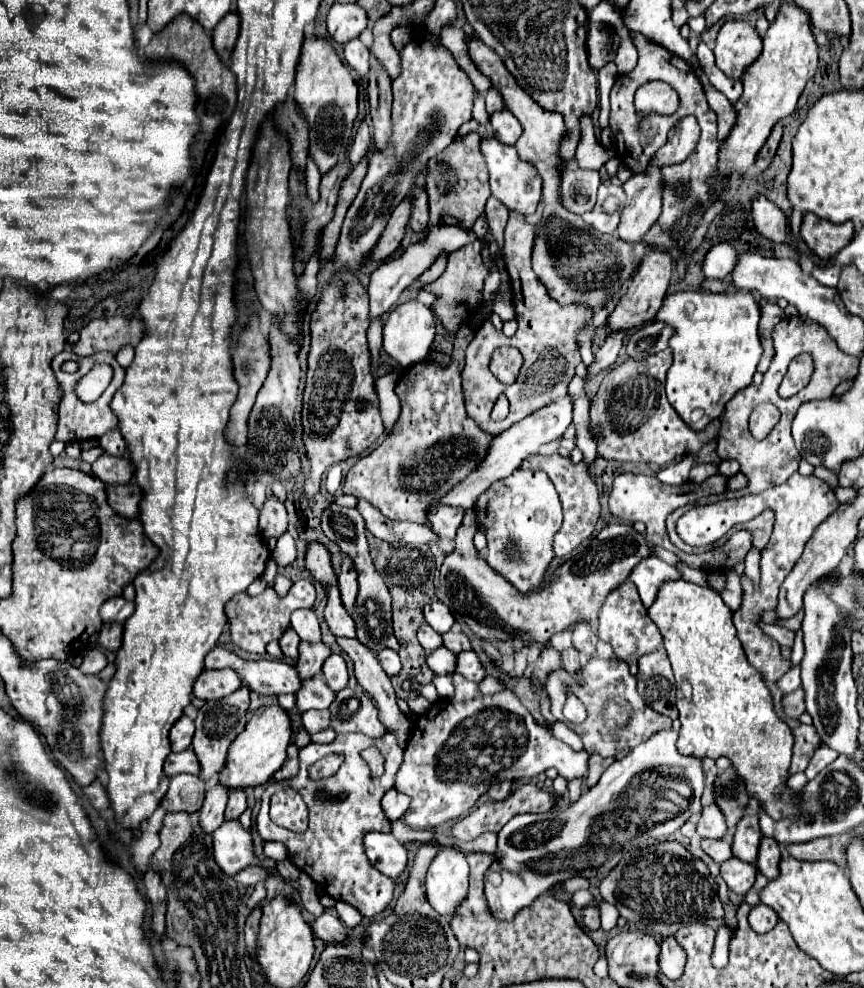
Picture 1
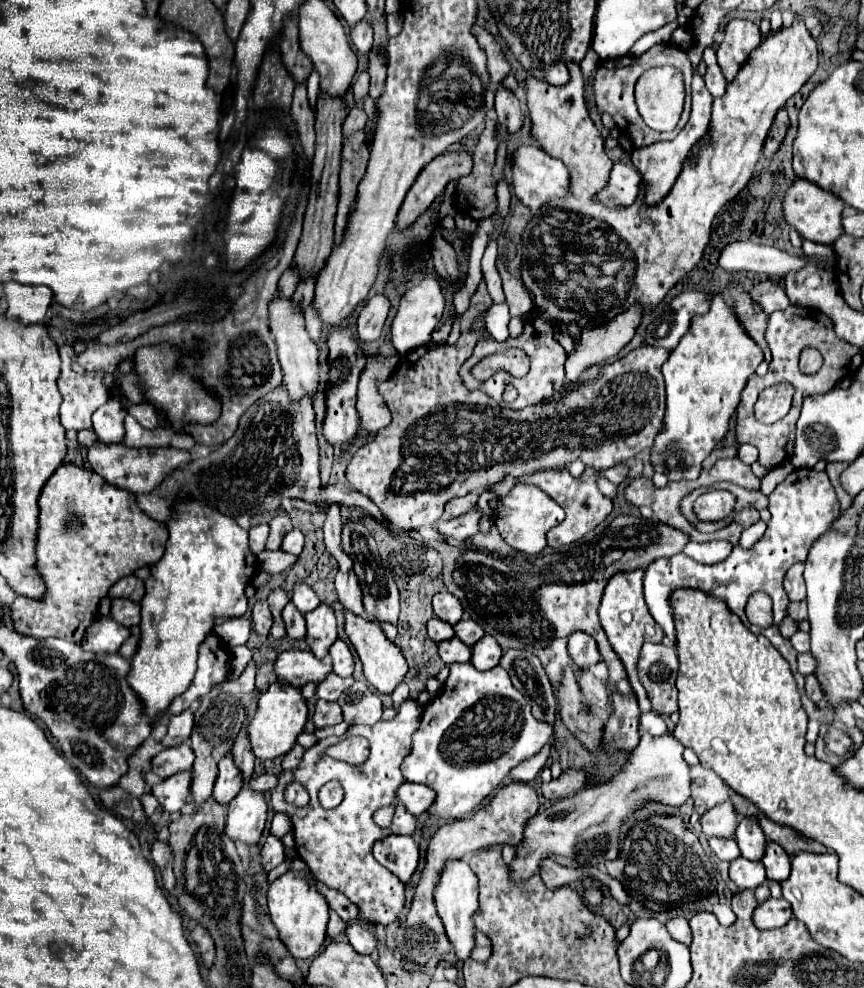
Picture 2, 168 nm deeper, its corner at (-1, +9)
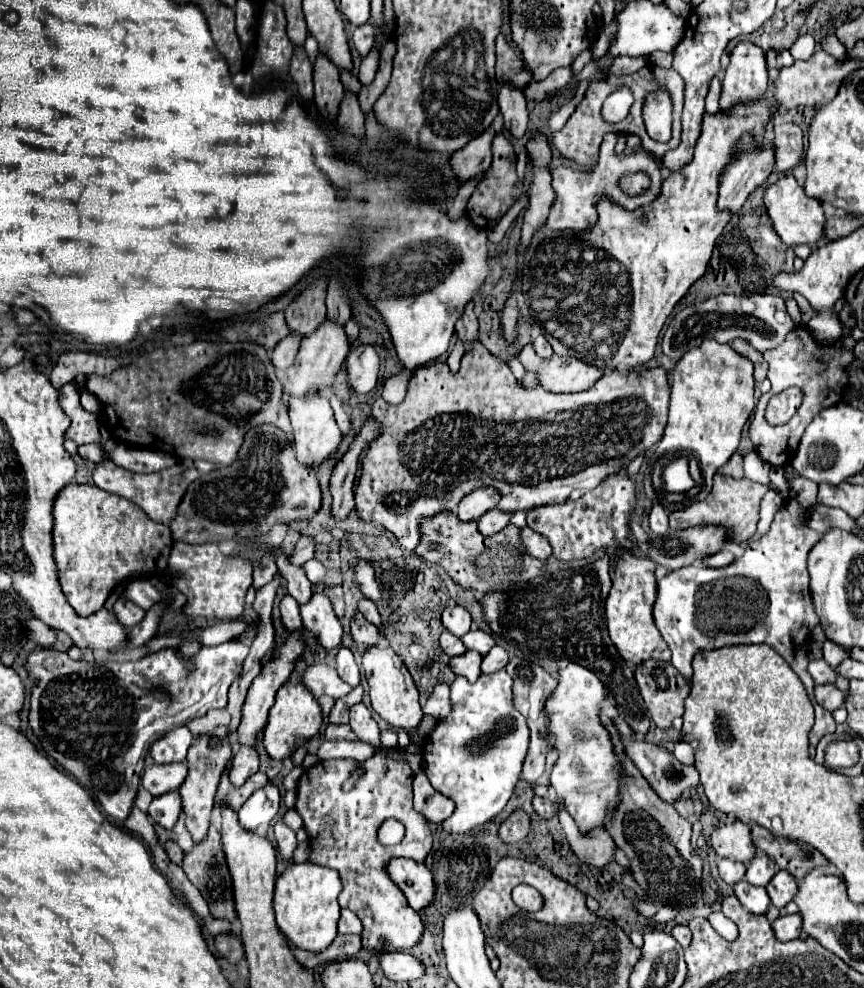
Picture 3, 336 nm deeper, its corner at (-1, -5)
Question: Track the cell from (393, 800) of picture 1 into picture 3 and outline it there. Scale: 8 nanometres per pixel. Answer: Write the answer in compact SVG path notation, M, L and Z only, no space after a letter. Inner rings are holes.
M426 776L414 778L414 810L418 810L426 822L444 822L454 812L454 802L438 794Z

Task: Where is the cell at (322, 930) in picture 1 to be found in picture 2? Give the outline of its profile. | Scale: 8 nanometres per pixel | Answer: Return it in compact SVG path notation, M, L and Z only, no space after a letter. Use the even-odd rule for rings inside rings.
M348 922L348 928L346 928L346 938L348 942L356 948L356 952L360 954L372 954L376 948L378 948L378 940L376 940L376 934L370 926L364 926L364 924L356 924L356 922Z

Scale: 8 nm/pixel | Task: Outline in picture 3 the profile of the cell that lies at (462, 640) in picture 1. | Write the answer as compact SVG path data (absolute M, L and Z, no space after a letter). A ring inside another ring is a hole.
M470 630L468 634L462 636L462 642L464 642L464 646L468 650L476 650L482 656L488 654L490 648L494 646L494 638L488 632L484 632L484 630Z

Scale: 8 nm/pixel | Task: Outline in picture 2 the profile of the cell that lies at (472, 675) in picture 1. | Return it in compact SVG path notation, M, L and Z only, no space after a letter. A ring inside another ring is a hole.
M484 636L482 640L478 640L474 646L472 646L472 664L478 668L478 670L490 670L494 668L500 658L502 658L502 648L500 644L496 642L494 636Z

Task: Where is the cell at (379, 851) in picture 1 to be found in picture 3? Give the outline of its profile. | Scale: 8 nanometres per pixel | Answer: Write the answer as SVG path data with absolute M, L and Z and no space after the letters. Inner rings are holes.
M392 858L386 864L386 872L390 880L404 892L408 904L414 910L430 904L434 896L434 882L430 870L424 864L408 858Z

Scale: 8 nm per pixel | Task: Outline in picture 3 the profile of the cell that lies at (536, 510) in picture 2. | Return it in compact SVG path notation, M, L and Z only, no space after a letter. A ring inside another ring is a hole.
M530 528L520 530L520 544L526 554L530 554L538 560L546 560L550 556L550 544L548 544L546 536L542 536Z

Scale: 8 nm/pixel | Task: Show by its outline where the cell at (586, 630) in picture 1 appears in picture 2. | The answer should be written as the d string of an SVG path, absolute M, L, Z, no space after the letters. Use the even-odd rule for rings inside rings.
M574 632L574 636L568 638L568 654L574 660L572 664L576 672L588 670L592 664L600 662L596 640L592 640L592 636L586 636L584 632Z

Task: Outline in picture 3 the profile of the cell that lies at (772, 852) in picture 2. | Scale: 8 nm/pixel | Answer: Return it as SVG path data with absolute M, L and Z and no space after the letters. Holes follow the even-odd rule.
M780 870L774 874L774 878L766 886L772 904L782 910L796 894L796 880L792 874L786 874L786 870Z

